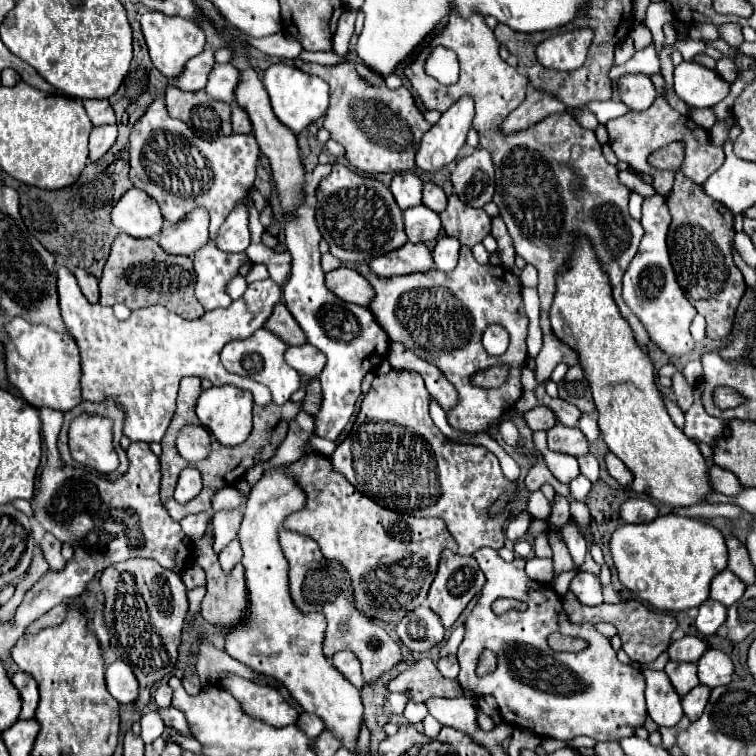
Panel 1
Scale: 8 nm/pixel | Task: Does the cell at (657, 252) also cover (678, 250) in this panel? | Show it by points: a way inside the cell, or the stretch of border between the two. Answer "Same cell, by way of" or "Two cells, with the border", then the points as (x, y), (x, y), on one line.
Two cells, with the border (666, 197), (672, 218), (667, 234), (670, 261), (683, 294), (697, 309), (698, 313)

